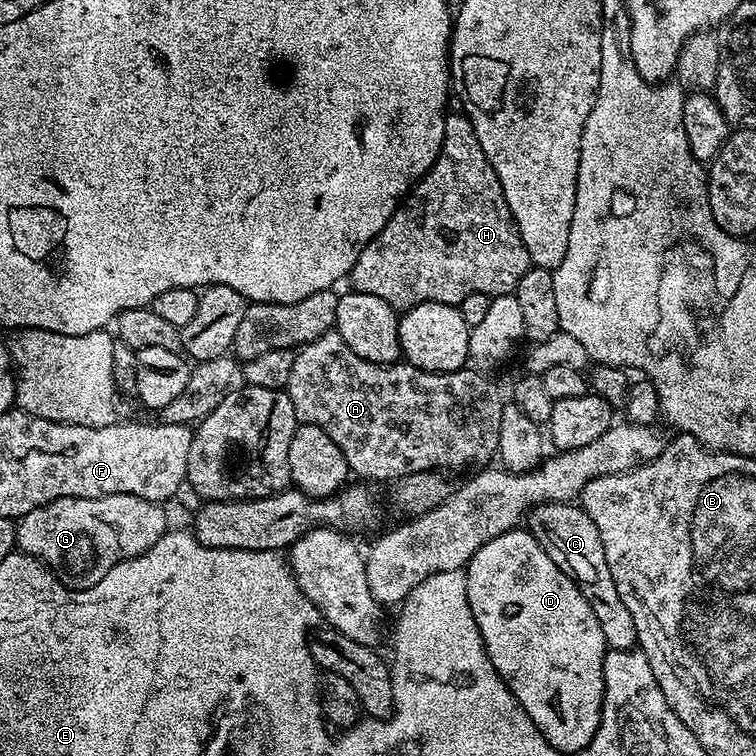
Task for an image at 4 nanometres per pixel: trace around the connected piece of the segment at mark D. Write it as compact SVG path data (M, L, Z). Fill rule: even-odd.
M520 526L486 542L466 566L466 579L468 605L496 673L508 684L550 746L560 754L582 750L600 725L606 645L602 626L598 626L598 618L594 618L594 610L590 610L590 602L586 602L580 587L546 554L532 533Z

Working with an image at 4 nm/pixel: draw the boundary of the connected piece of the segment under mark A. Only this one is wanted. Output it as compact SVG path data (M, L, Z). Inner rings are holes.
M333 330L322 334L322 338L314 338L314 342L295 353L286 391L290 402L294 402L297 421L326 430L326 434L334 438L334 446L342 450L353 477L361 476L364 482L391 482L415 472L439 470L444 474L457 474L463 468L487 465L491 461L488 459L497 455L499 426L506 400L488 380L491 379L485 373L477 372L471 366L456 372L427 372L407 362L366 362L358 358Z

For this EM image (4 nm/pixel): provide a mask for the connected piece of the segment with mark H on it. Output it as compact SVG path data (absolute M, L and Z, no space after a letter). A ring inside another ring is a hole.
M449 111L444 117L444 141L440 147L438 158L428 167L428 172L425 176L420 177L412 185L408 195L404 197L400 207L390 218L390 222L386 222L386 226L382 226L380 233L364 247L362 254L358 254L358 262L354 262L350 273L351 287L355 291L362 294L374 294L397 310L407 310L418 306L422 302L442 302L443 304L455 304L458 306L462 302L462 298L466 298L470 294L486 294L493 298L507 296L515 293L522 274L526 274L526 270L533 267L530 254L522 242L522 234L518 230L516 219L510 214L510 206L506 202L502 182L498 182L498 174L494 170L494 166L490 166L490 162L482 150L482 142L478 142L478 134L474 134L474 126L470 122L470 118L465 116L463 111L455 111Z

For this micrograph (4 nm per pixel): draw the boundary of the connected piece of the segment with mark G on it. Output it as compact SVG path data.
M110 494L102 498L58 498L49 504L38 506L19 517L16 525L16 548L29 553L55 570L60 579L70 588L89 588L102 578L118 562L141 556L164 532L169 531L168 516L164 513L163 503L155 504L146 498L138 498L134 494Z

